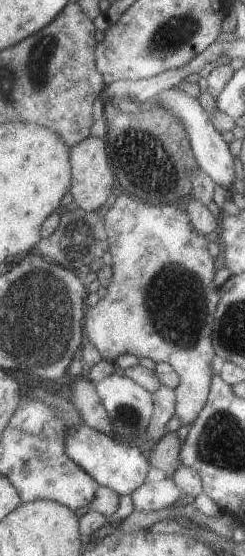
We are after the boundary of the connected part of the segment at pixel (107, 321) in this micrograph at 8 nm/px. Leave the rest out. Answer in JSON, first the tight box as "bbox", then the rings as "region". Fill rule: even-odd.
{"bbox":[83,195,218,425],"region":[[[120,195],[116,197],[116,201],[108,211],[103,220],[104,235],[106,235],[106,243],[108,244],[108,252],[112,256],[112,278],[110,283],[106,287],[106,295],[103,299],[98,299],[98,302],[94,307],[86,307],[83,320],[83,332],[84,340],[89,342],[100,353],[101,360],[107,360],[114,363],[116,357],[123,354],[131,354],[134,357],[148,358],[153,361],[161,361],[166,363],[172,370],[178,375],[179,383],[174,389],[175,401],[174,401],[174,417],[182,423],[182,425],[192,425],[192,421],[196,419],[198,413],[202,410],[204,403],[206,402],[210,379],[213,377],[212,367],[210,360],[213,355],[213,349],[211,345],[211,326],[214,318],[215,308],[218,304],[218,287],[213,283],[213,277],[215,275],[214,259],[210,257],[210,253],[207,250],[207,240],[200,233],[194,230],[188,218],[186,211],[181,211],[177,207],[172,205],[150,205],[150,203],[138,203],[134,197],[130,195]]]}

